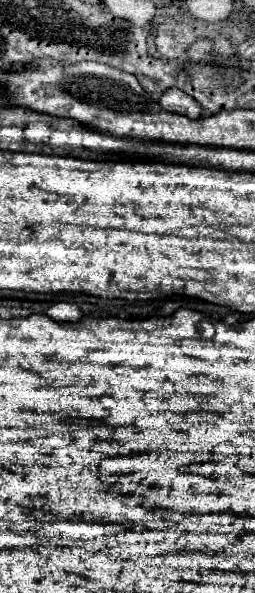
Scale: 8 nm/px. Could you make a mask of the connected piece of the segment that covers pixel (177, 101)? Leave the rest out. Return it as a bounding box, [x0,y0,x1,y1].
[160,88,202,118]

